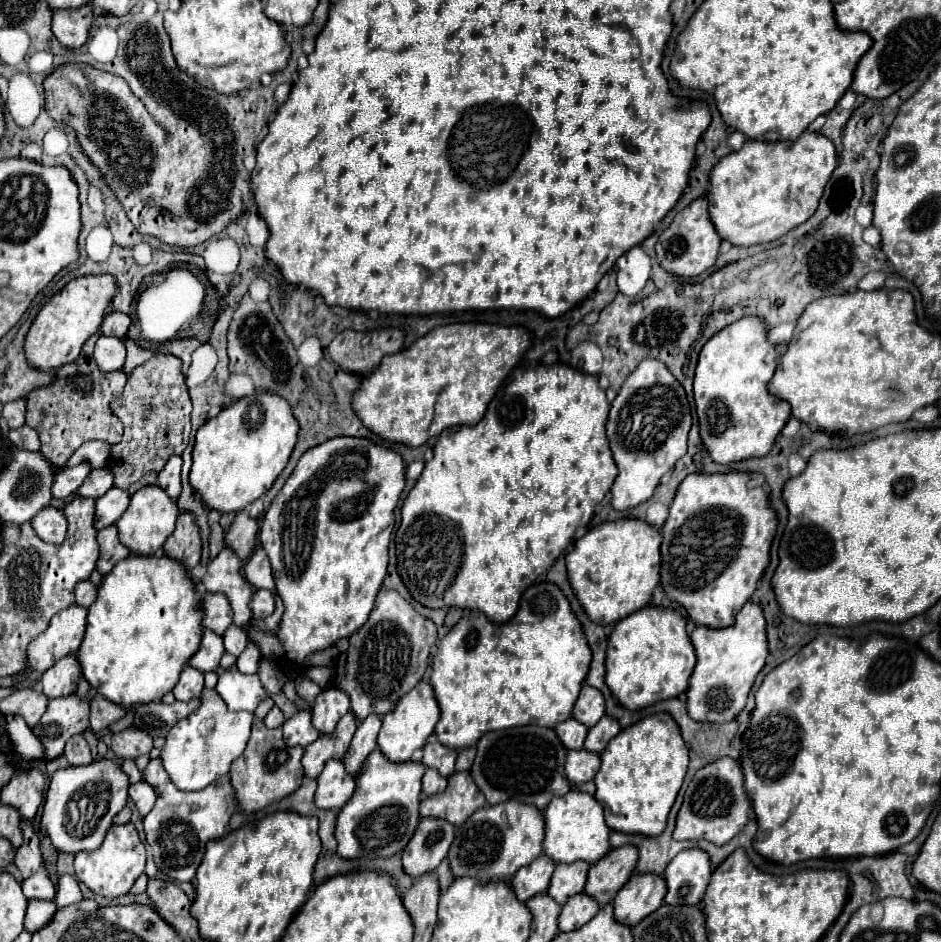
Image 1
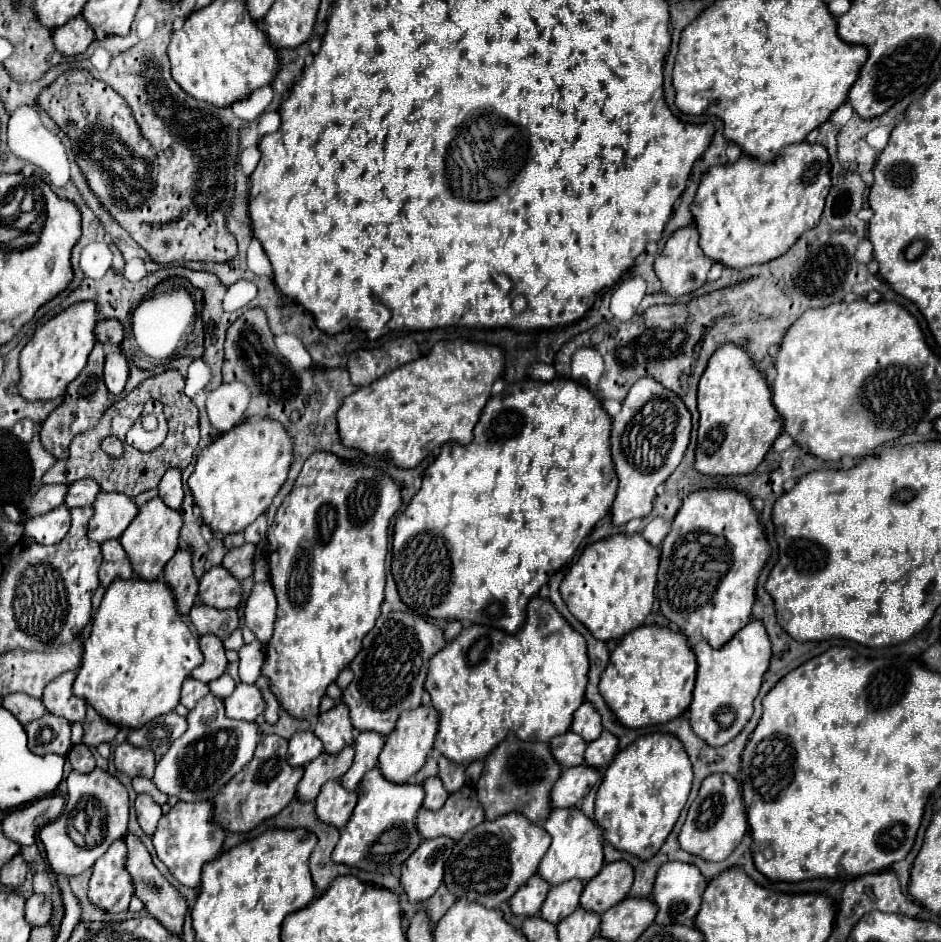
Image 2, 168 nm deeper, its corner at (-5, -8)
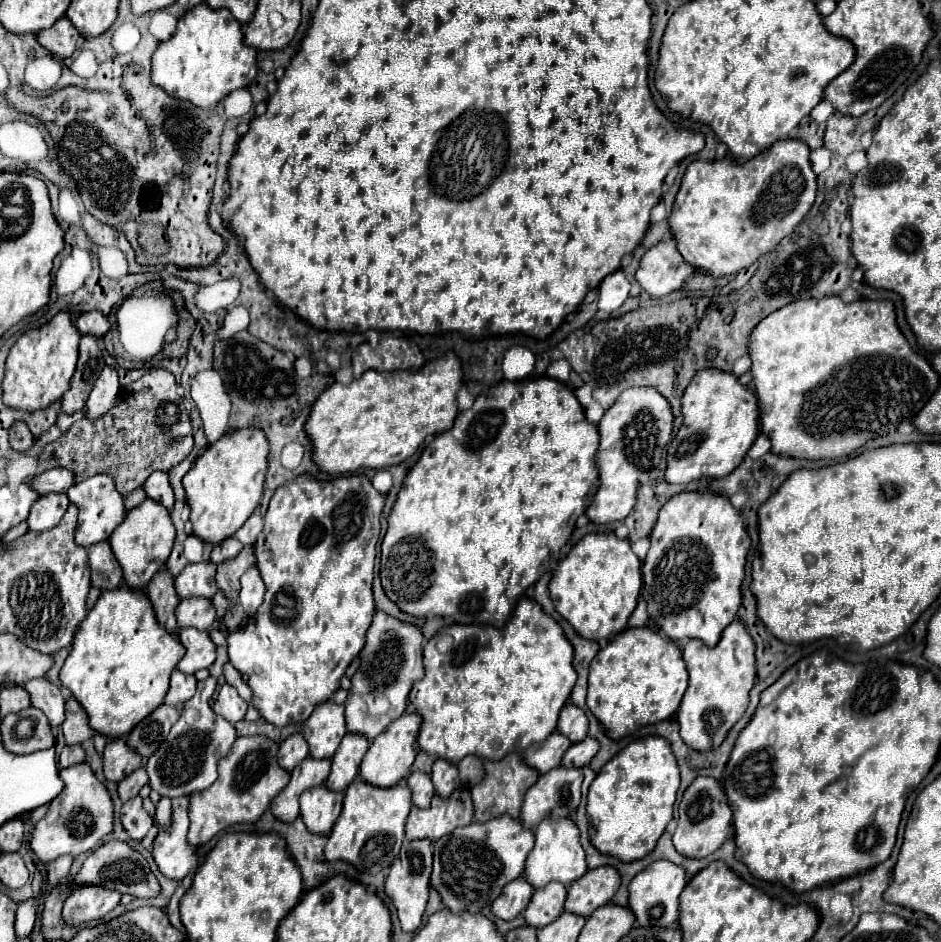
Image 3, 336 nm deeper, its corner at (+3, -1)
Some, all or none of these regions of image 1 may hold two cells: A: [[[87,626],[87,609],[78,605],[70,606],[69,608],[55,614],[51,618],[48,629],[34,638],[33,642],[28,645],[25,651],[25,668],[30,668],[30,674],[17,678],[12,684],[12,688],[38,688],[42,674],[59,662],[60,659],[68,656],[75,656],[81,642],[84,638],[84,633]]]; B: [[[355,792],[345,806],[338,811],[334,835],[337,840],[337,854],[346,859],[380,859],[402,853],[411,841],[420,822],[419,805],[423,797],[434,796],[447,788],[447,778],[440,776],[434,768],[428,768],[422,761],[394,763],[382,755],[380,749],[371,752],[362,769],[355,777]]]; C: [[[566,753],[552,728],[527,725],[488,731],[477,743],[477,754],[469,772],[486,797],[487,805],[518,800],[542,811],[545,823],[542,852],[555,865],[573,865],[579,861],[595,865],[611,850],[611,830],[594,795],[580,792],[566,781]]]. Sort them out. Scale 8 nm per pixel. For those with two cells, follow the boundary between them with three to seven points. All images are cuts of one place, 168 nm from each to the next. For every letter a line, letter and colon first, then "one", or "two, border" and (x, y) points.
A: one
B: two, border (427, 767), (421, 777), (423, 796)
C: two, border (573, 787), (563, 795), (554, 797), (544, 807), (542, 812)

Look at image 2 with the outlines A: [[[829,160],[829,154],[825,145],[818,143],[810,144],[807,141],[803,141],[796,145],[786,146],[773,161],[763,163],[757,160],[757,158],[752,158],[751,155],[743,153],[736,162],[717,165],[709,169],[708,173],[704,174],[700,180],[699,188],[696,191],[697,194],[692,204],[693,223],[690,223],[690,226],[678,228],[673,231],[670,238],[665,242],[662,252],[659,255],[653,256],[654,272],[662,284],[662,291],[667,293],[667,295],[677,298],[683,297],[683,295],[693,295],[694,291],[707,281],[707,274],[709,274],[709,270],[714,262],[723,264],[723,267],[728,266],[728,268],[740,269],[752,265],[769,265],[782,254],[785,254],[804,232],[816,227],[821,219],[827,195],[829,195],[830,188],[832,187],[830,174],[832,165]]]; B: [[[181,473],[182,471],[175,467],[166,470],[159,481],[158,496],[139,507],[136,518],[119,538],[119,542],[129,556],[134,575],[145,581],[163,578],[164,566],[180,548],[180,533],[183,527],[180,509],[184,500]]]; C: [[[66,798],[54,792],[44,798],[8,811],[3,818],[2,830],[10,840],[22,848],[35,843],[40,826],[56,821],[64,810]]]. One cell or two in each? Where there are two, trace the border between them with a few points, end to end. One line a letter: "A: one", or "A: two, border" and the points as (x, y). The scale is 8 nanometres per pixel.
A: two, border (694, 222), (699, 235), (698, 246), (714, 261)
B: two, border (158, 495), (165, 504), (179, 511)
C: one

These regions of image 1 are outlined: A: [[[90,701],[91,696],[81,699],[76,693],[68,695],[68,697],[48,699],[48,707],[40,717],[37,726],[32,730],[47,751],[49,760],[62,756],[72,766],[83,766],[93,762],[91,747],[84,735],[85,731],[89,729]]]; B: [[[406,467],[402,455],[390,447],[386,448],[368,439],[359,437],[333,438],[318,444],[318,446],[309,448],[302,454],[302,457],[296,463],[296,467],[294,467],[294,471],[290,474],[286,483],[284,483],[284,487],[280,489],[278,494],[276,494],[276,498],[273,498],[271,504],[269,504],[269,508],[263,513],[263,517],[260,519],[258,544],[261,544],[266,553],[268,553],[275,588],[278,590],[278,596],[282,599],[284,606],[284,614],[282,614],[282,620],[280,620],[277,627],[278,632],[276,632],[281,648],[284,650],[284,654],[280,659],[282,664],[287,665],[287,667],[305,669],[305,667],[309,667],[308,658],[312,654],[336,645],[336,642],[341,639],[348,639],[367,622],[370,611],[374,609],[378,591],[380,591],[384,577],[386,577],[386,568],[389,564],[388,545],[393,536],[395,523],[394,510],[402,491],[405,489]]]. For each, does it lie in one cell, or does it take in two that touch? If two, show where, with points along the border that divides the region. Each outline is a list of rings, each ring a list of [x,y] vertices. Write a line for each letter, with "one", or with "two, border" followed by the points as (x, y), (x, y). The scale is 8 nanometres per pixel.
A: two, border (83, 734), (76, 733), (73, 735), (65, 743), (62, 755)
B: one

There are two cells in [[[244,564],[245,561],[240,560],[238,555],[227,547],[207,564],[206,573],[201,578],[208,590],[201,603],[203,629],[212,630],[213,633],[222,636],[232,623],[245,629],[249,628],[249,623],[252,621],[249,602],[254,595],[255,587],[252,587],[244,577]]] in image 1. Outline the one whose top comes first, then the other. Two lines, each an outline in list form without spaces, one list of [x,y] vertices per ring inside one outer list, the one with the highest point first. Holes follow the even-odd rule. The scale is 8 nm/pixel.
[[[225,547],[207,564],[201,581],[208,592],[228,597],[233,610],[233,624],[247,629],[252,621],[249,602],[255,587],[244,577],[244,564],[245,561],[240,560],[235,552]]]
[[[207,592],[204,594],[201,609],[203,629],[212,630],[213,633],[222,636],[233,623],[233,610],[228,597],[222,593]]]

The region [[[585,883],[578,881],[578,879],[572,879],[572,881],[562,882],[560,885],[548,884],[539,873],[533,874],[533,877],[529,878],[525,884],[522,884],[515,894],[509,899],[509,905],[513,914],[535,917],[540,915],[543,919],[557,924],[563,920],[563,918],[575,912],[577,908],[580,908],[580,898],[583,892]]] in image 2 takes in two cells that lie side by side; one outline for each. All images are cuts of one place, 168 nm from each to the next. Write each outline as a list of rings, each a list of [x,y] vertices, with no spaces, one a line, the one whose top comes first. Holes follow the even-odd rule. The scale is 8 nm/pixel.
[[[539,873],[533,874],[533,877],[522,884],[509,899],[508,904],[513,914],[525,917],[540,915],[541,907],[547,898],[551,885]]]
[[[578,879],[562,882],[560,885],[551,885],[541,907],[540,916],[555,925],[561,922],[563,918],[580,908],[583,887],[585,887],[585,883]]]

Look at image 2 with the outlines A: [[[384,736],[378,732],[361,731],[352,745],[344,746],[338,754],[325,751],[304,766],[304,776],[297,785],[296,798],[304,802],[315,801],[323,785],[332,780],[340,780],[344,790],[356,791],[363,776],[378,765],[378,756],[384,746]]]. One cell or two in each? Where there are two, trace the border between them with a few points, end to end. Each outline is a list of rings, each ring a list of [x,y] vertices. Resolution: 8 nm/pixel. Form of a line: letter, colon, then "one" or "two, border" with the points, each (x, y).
A: two, border (352, 744), (354, 753), (351, 765), (340, 779)

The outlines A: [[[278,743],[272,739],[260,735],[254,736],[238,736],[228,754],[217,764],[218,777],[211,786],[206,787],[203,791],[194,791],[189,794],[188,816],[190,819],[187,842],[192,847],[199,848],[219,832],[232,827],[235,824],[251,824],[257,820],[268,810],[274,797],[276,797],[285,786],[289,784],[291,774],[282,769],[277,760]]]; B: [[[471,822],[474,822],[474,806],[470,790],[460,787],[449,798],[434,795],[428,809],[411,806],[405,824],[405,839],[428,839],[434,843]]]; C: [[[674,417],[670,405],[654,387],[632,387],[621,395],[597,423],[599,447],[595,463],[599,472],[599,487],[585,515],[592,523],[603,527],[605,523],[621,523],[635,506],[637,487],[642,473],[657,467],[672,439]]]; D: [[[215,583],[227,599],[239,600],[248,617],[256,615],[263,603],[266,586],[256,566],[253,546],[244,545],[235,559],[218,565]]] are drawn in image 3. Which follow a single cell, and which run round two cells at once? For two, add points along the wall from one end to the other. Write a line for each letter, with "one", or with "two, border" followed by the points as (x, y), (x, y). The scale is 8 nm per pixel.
A: one
B: one
C: one
D: two, border (255, 566), (252, 566), (239, 579), (238, 599)

